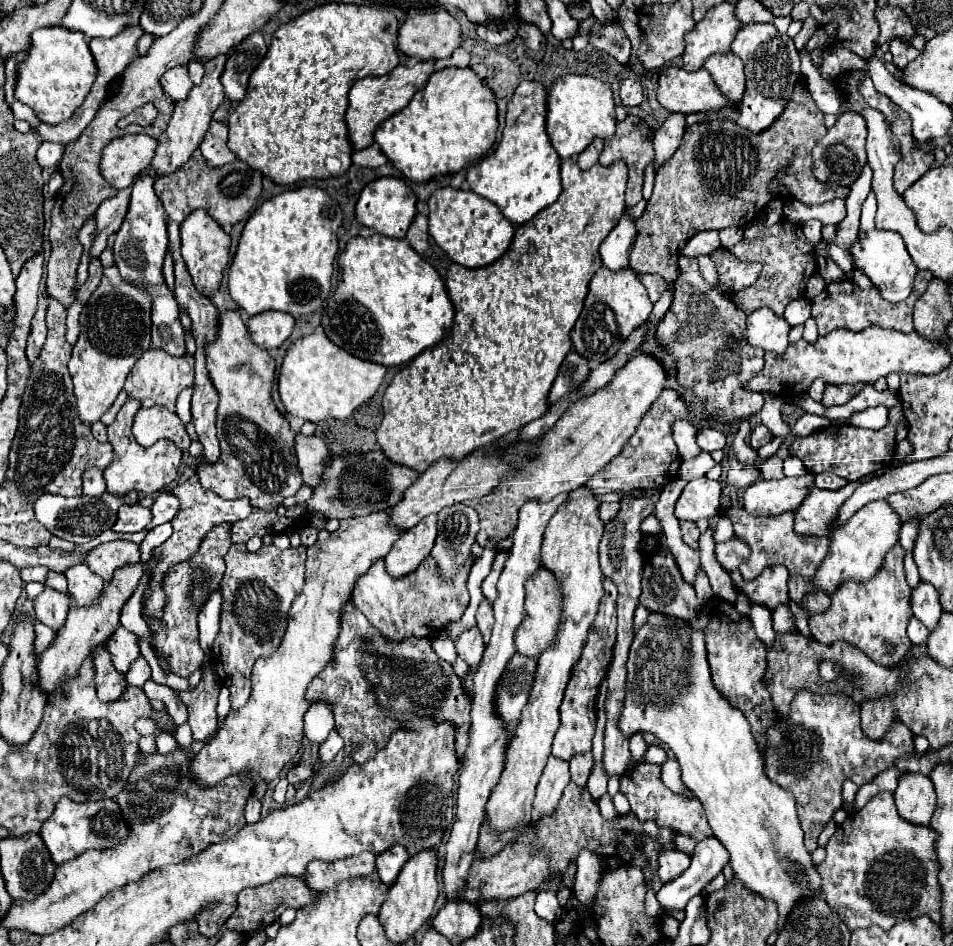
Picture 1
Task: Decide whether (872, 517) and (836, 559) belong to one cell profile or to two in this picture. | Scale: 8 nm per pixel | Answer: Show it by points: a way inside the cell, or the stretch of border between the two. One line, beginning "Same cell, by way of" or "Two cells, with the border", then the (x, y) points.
Same cell, by way of (875, 542)

